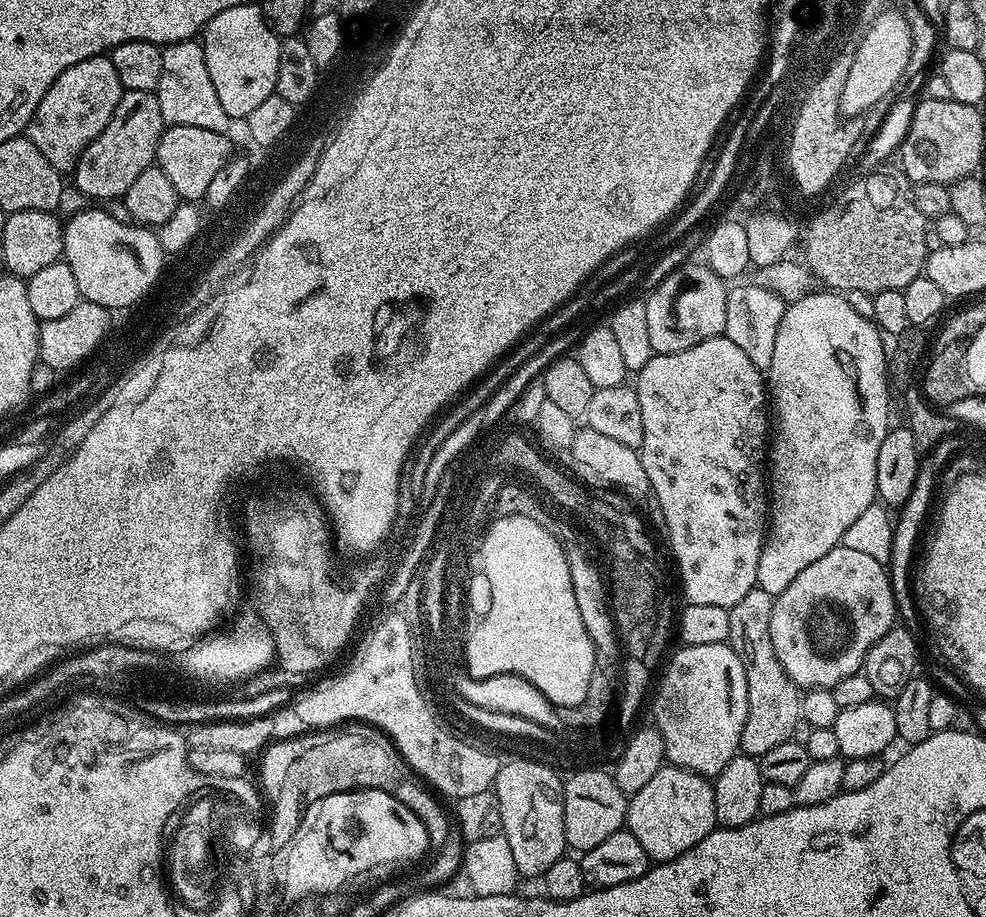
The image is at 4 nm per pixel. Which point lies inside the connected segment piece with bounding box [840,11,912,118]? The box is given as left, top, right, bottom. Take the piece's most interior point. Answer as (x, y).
(880, 62)

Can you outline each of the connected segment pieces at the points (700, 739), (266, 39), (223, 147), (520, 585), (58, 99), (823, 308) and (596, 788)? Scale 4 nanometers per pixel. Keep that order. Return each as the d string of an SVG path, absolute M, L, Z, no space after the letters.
M728 642L710 646L680 646L677 649L656 688L656 701L650 706L654 727L662 734L664 759L671 767L685 768L699 776L714 778L722 766L740 752L742 726L748 713L744 667Z
M249 2L246 6L230 6L230 10L222 10L214 14L214 18L204 28L202 43L206 54L206 70L210 70L210 82L214 82L214 90L218 94L218 102L222 102L222 110L233 120L243 121L266 98L274 95L278 82L278 58L280 57L281 37L268 25L265 9Z
M167 125L158 142L155 167L166 174L170 186L180 195L181 201L200 202L204 200L206 190L210 190L210 182L226 166L226 162L234 155L229 137L223 132L202 130L198 126Z
M522 515L493 519L479 543L478 559L484 567L484 580L492 601L484 620L467 633L463 663L473 680L512 673L526 679L557 709L578 707L586 698L596 650L578 610L576 591L571 584L567 559L560 541L547 527Z
M111 55L86 58L86 62L77 62L70 70L62 70L58 78L42 94L32 117L28 119L26 135L38 150L61 174L68 174L75 169L78 158L110 122L114 106L118 106L124 89L118 82L118 70L114 70Z
M813 290L808 295L791 301L785 307L781 324L778 326L777 338L774 339L774 354L770 359L770 366L766 371L766 384L770 389L770 412L774 417L774 427L770 432L770 451L767 463L770 465L770 511L768 526L762 546L762 554L758 558L758 574L756 587L766 590L766 594L778 597L810 562L818 562L822 554L834 550L862 512L877 499L876 475L878 474L878 446L882 446L882 438L886 438L890 421L888 421L888 388L890 377L888 374L889 353L884 352L885 337L879 328L872 323L867 315L864 316L851 304L851 299L837 294L832 290Z
M608 772L602 776L596 773L580 773L576 780L571 780L571 782L566 782L563 785L564 829L566 830L568 848L573 853L583 854L594 850L594 846L599 846L601 842L606 842L606 838L610 838L610 834L621 831L625 827L629 797L616 785L615 779Z

